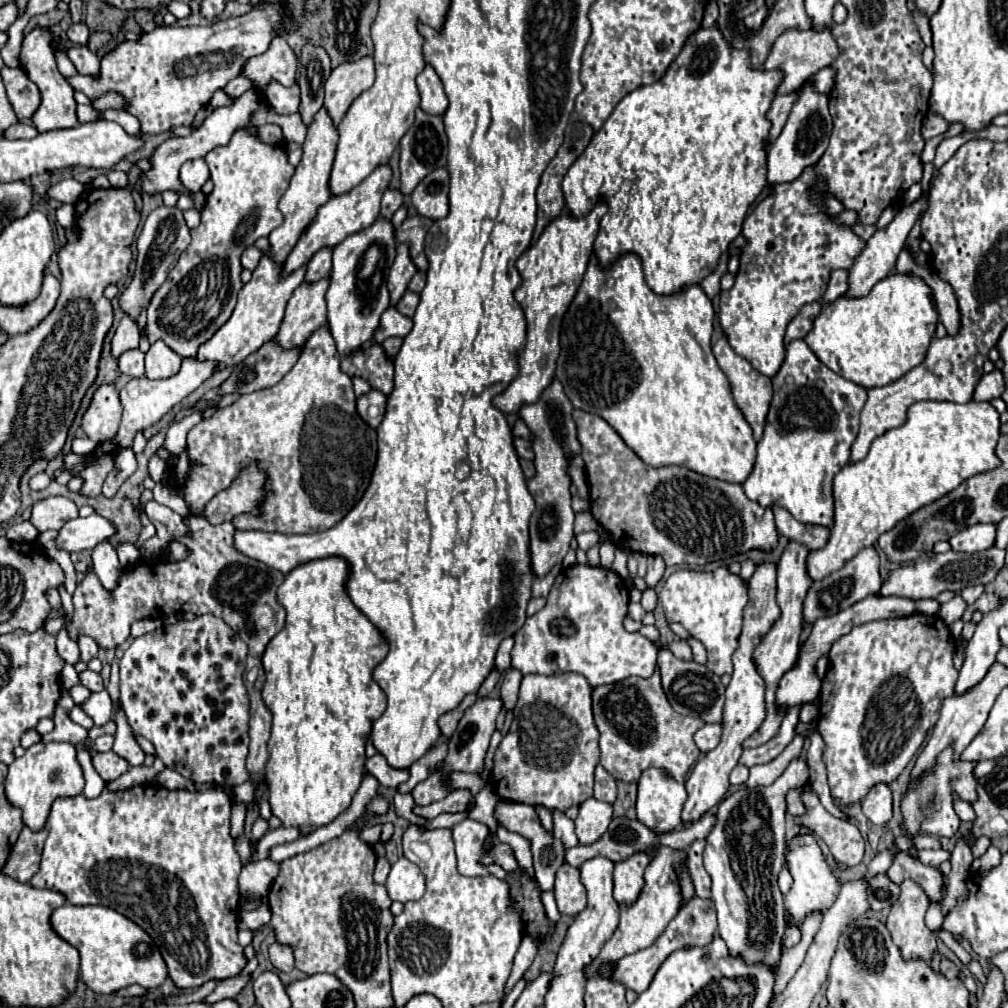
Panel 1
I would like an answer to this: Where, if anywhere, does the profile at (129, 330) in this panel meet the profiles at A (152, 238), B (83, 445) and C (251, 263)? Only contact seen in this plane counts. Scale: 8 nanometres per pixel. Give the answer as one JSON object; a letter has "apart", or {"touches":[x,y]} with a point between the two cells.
{"A":{"touches":[131,320]},"B":"apart","C":"apart"}

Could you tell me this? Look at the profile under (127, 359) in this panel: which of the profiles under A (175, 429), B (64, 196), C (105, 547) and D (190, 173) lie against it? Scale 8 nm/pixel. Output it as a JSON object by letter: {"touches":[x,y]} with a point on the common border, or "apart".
{"A":"apart","B":"apart","C":"apart","D":"apart"}

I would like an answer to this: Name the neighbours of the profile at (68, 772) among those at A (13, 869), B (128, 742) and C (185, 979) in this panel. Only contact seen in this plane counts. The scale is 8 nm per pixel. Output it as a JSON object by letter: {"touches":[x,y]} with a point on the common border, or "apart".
{"A":{"touches":[32,830]},"B":"apart","C":{"touches":[54,801]}}

